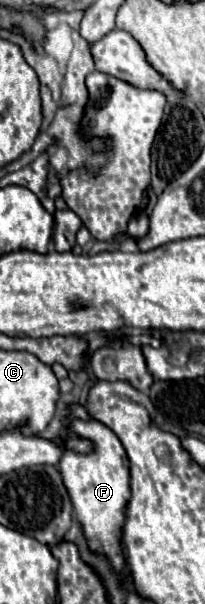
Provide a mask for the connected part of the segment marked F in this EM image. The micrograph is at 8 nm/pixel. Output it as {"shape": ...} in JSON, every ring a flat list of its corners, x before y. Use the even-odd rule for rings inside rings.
{"shape":[[70,420,66,424,66,430,84,430,84,438,94,444,94,450,88,454,80,454,74,450,64,450,58,470,62,474,64,486,72,498,74,514,78,522,82,524,84,536,90,542,90,550,104,552,110,562,114,564,114,570,122,570,126,562,126,554,120,552,120,536,122,536,122,524,124,524,124,508,130,496,128,486,128,458,122,442,118,436,98,420]]}

